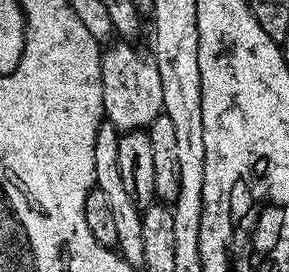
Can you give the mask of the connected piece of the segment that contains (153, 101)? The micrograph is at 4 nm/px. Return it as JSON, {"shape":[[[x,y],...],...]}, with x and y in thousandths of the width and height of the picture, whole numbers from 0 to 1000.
{"shape":[[[394,154],[346,206],[353,408],[412,493],[516,474],[522,449],[564,423],[567,327],[554,316],[554,257],[540,257],[540,228],[516,202],[488,206],[464,173],[450,154]]]}

